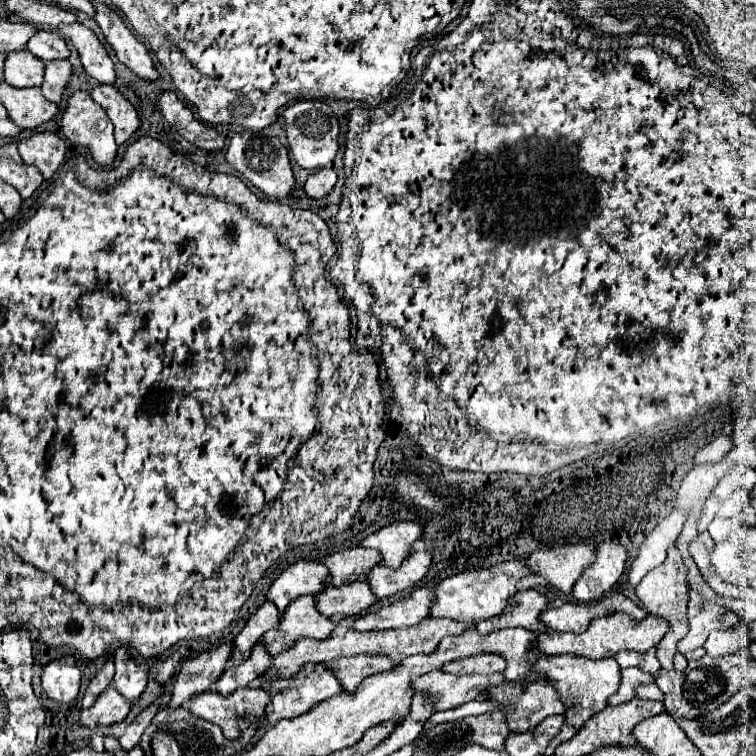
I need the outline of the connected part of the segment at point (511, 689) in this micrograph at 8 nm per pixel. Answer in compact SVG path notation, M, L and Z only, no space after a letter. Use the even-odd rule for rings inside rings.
M536 680L528 684L500 684L492 690L492 700L508 706L506 720L512 732L528 732L554 714L564 714L566 706L550 680Z

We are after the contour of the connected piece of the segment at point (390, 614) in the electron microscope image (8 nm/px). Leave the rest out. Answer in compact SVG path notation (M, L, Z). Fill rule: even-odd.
M426 584L410 592L408 596L378 608L376 612L368 612L354 620L352 628L360 632L368 630L390 630L390 628L402 628L402 626L414 626L418 620L428 616L430 606L434 604L434 584Z

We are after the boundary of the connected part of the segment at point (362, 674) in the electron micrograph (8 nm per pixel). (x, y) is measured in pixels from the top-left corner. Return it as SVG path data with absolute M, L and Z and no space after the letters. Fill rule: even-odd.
M360 654L350 658L338 658L332 660L330 666L334 668L334 672L338 672L338 678L342 680L342 686L348 694L354 694L364 678L396 668L396 664L386 654Z

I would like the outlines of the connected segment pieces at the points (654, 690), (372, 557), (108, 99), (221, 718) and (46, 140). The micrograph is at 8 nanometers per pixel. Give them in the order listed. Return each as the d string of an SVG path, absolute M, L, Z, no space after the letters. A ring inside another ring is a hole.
M650 684L650 686L640 686L638 690L636 690L636 696L638 698L642 698L642 700L664 700L664 696L662 696L662 692L660 692L660 688L656 686L656 684Z
M354 546L354 548L344 548L340 552L326 554L320 558L320 562L326 564L330 572L328 584L340 586L340 584L364 580L366 572L380 562L380 556L372 548Z
M100 84L92 88L90 96L106 110L108 118L112 120L116 144L124 144L140 126L140 118L134 106L110 84Z
M238 688L232 696L228 698L222 698L222 696L216 696L216 692L202 692L198 696L194 696L190 700L190 712L198 718L204 718L204 720L210 720L214 724L218 724L224 732L224 736L228 740L236 740L240 736L240 728L238 728L238 720L246 720L248 724L254 724L258 722L262 716L264 716L264 706L270 702L270 692L264 690L264 688Z
M36 132L18 142L18 152L26 164L36 166L48 180L64 160L66 144L56 132Z

